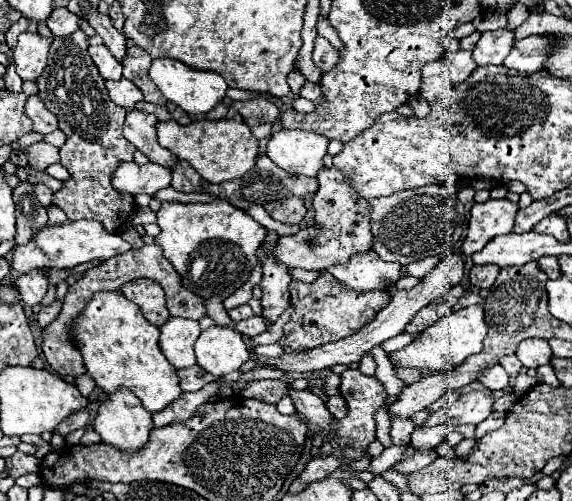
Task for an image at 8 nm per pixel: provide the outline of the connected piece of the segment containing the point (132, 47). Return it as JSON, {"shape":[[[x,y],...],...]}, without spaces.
{"shape":[[[126,38],[126,56],[122,60],[124,78],[128,78],[130,82],[134,82],[142,90],[144,100],[154,102],[158,106],[164,106],[168,104],[168,100],[156,88],[156,84],[152,84],[152,80],[148,76],[150,62],[152,62],[152,58],[148,56],[148,52],[144,52],[136,44],[132,44],[132,40]]]}

